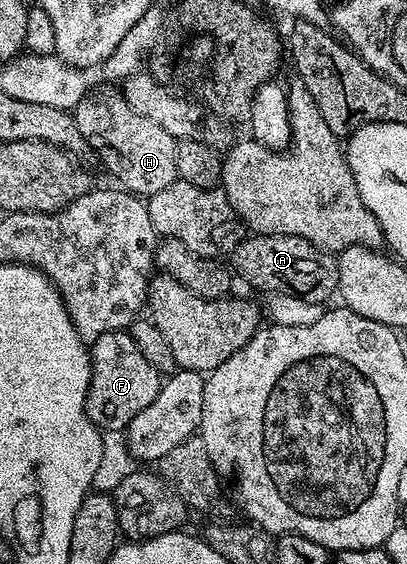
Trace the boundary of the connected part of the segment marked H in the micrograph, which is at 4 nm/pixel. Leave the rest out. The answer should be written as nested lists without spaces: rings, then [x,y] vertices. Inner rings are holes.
[[[116,86],[93,87],[74,109],[76,125],[85,145],[97,148],[104,164],[116,175],[115,183],[141,198],[158,194],[178,178],[176,175],[177,137],[170,135],[158,122],[142,118],[130,108],[123,91]]]

